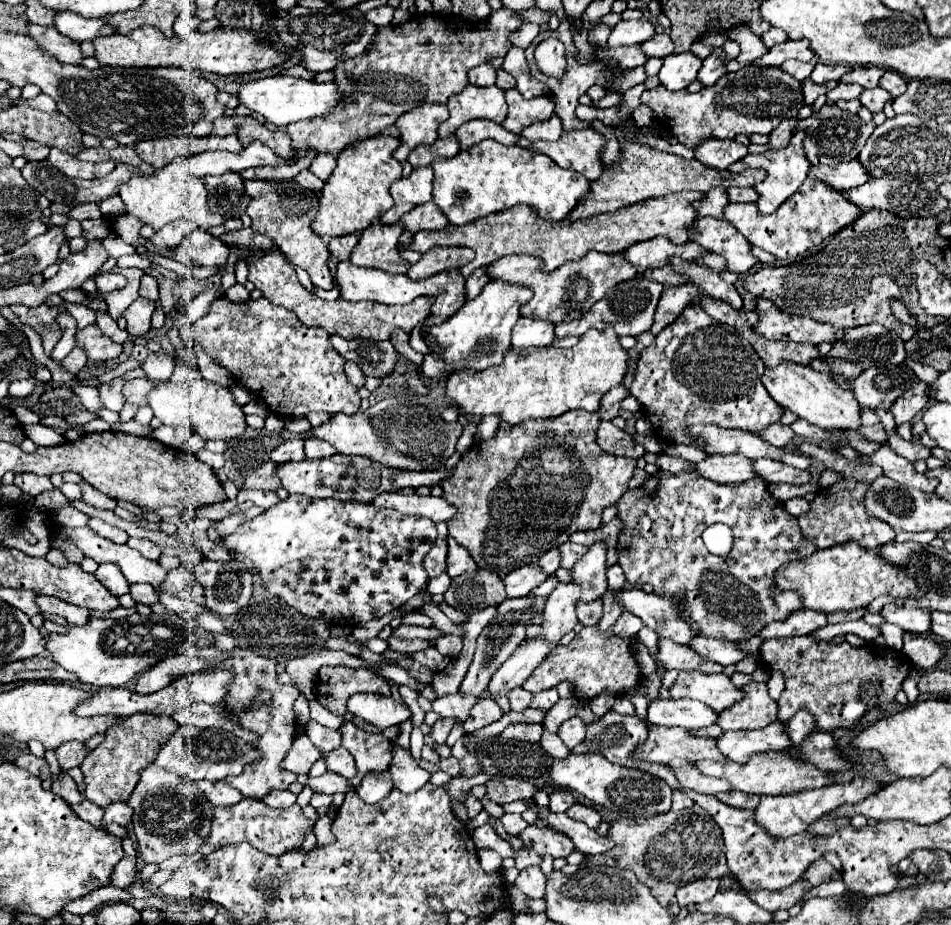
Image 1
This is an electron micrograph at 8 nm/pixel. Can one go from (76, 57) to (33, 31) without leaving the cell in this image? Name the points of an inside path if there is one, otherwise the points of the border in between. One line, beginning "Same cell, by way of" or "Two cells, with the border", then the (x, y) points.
Same cell, by way of (68, 51)

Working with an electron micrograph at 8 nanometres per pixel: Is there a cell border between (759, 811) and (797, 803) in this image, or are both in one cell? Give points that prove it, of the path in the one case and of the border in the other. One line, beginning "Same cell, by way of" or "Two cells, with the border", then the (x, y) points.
Same cell, by way of (768, 805)

